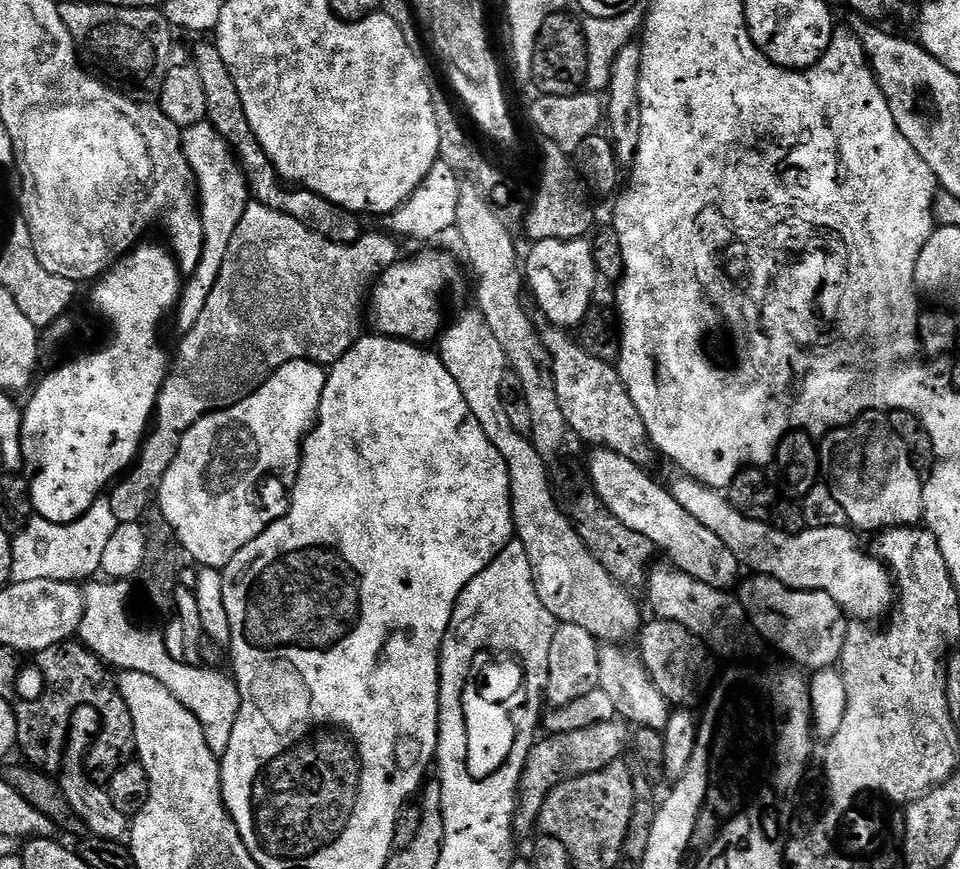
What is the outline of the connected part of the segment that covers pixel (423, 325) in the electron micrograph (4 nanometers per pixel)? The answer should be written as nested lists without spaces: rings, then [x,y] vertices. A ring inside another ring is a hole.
[[[420,252],[413,260],[397,259],[371,285],[366,300],[366,320],[372,323],[371,331],[409,342],[420,338],[416,336],[435,337],[441,327],[438,296],[459,280],[459,266],[444,252]]]

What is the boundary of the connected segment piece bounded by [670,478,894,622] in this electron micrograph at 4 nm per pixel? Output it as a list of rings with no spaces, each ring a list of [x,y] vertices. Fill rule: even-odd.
[[[679,478],[680,480],[676,480],[673,482],[672,486],[670,486],[670,493],[673,499],[676,500],[678,506],[681,510],[683,510],[689,518],[691,518],[699,527],[703,528],[705,532],[716,537],[717,540],[720,541],[721,545],[729,553],[732,552],[737,556],[738,559],[741,560],[744,564],[749,564],[753,569],[751,570],[753,573],[760,574],[776,580],[780,584],[783,584],[786,588],[796,588],[800,592],[825,592],[834,600],[834,602],[842,609],[844,613],[846,613],[853,621],[856,622],[880,622],[876,620],[880,620],[889,615],[893,611],[894,608],[894,581],[892,578],[892,573],[888,571],[887,568],[884,567],[883,564],[880,563],[879,560],[876,559],[875,556],[869,554],[867,551],[864,552],[860,549],[860,544],[855,540],[854,537],[851,536],[853,533],[849,531],[847,527],[842,528],[804,528],[800,530],[800,533],[797,536],[787,536],[789,533],[784,530],[777,530],[771,523],[763,524],[760,520],[747,520],[745,513],[743,511],[737,510],[732,507],[731,503],[727,499],[722,498],[720,500],[720,496],[716,493],[717,489],[715,487],[709,486],[707,484],[701,484],[700,481],[694,480],[691,478]]]

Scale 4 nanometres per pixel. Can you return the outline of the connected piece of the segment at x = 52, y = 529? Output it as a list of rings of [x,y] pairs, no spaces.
[[[97,498],[94,503],[90,506],[90,510],[87,512],[85,516],[79,516],[77,520],[74,522],[70,522],[69,524],[55,524],[54,522],[50,522],[49,520],[42,520],[39,518],[32,518],[25,523],[24,527],[19,529],[15,533],[14,539],[12,540],[12,571],[10,573],[11,579],[15,582],[38,582],[39,580],[62,580],[65,582],[79,582],[78,580],[87,581],[89,578],[87,576],[97,575],[100,572],[100,562],[102,560],[102,550],[106,548],[106,542],[110,540],[110,534],[117,527],[116,519],[114,518],[114,514],[110,510],[110,506],[108,505],[107,499]]]

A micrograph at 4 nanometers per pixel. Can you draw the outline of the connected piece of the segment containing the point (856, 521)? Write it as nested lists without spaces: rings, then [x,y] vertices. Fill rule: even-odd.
[[[861,418],[852,421],[851,424],[845,424],[843,428],[831,429],[821,439],[825,440],[822,442],[819,441],[818,444],[818,465],[820,464],[821,470],[824,471],[824,476],[822,476],[823,483],[827,484],[828,489],[834,494],[834,498],[838,498],[838,506],[842,506],[842,510],[848,519],[848,524],[853,529],[861,528],[864,532],[872,532],[871,534],[879,534],[889,528],[910,528],[919,525],[924,515],[924,480],[922,479],[921,473],[918,471],[907,447],[902,443],[901,437],[899,435],[896,437],[890,429],[883,428],[876,420],[879,419]]]

